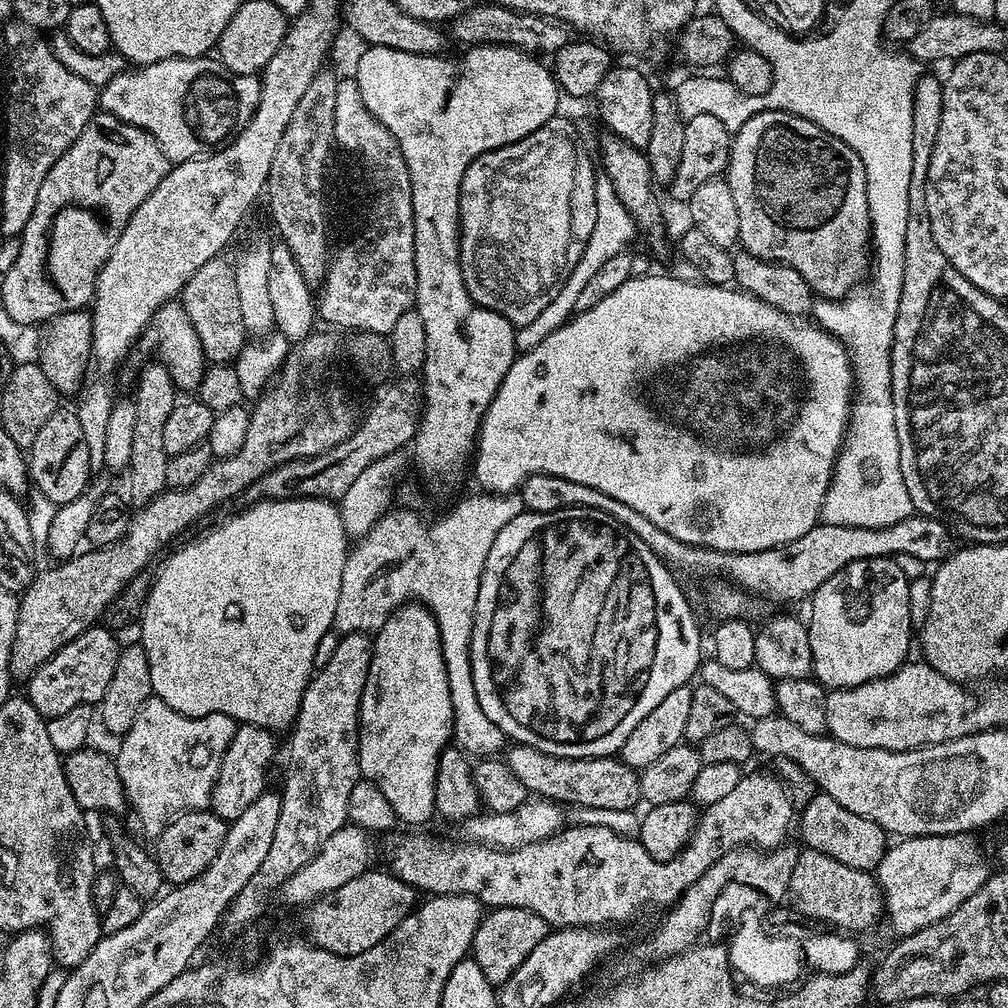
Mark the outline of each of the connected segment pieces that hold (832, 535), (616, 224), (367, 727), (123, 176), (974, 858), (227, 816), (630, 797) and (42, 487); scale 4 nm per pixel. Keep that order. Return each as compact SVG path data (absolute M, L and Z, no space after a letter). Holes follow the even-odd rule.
M534 474L520 485L518 495L529 512L549 512L559 508L602 510L618 518L618 522L622 522L626 530L642 538L642 542L646 542L646 546L650 546L654 555L664 561L669 569L677 573L689 572L692 576L700 576L703 572L716 572L712 574L720 578L731 578L737 585L748 590L757 588L772 600L800 600L803 596L804 599L811 597L812 593L818 590L818 586L826 582L826 578L834 578L834 574L838 574L838 570L842 570L850 562L909 556L912 560L925 560L926 563L935 565L954 551L953 533L943 520L935 516L913 514L886 528L834 526L818 522L809 532L802 534L802 538L794 538L792 544L779 544L777 548L767 548L761 552L716 552L713 548L698 548L694 544L682 542L666 534L666 530L658 530L658 526L654 526L650 518L638 514L638 510L633 510L631 506L626 506L626 502L618 502L618 498L610 498L610 494L594 490L594 486L570 482L570 478L558 478L554 474Z
M603 174L597 175L596 178L596 205L598 206L598 214L594 222L594 230L590 233L590 242L586 242L586 250L582 254L578 266L574 266L570 278L566 278L562 290L558 290L554 302L550 302L550 306L546 306L546 310L542 310L542 314L538 314L538 318L534 318L534 322L521 324L516 328L516 346L521 353L529 352L534 346L538 346L538 342L550 338L550 334L554 334L554 330L567 324L576 312L578 294L582 294L586 282L590 282L592 275L609 258L614 258L614 254L629 251L630 245L628 243L638 236L634 218L626 210L626 206L622 204L622 198L618 198L618 194L614 192L610 178Z
M409 602L388 617L372 641L368 677L360 699L360 775L386 794L386 802L394 806L397 821L424 824L436 812L434 786L438 758L452 739L450 682L446 676L438 622L428 607Z
M103 110L97 111L86 130L78 134L74 146L70 146L70 150L54 162L51 178L56 182L56 213L49 234L47 267L56 292L55 316L78 312L91 305L96 295L98 274L110 258L125 222L132 217L134 210L138 210L138 206L142 206L142 202L146 202L146 198L150 198L154 186L162 182L169 167L170 162L162 146L158 146L149 132L138 126L130 126ZM84 208L104 216L104 220L84 220Z
M972 834L909 836L897 839L884 853L874 872L884 891L886 920L892 923L897 937L909 936L938 923L986 883L990 869L976 838Z
M240 724L234 738L222 758L222 766L218 770L216 785L212 791L211 811L226 822L234 821L246 806L254 802L266 790L264 779L268 776L268 767L272 764L272 755L276 752L277 737L267 728L259 728L253 724Z
M516 744L507 749L506 759L510 770L518 774L518 782L522 782L522 786L526 786L528 793L536 798L547 798L561 806L581 804L584 808L597 808L600 812L628 812L635 804L641 803L639 771L626 766L615 755L591 756L589 760L586 758L561 760L555 756L548 756L545 752L534 750L525 744Z
M57 410L42 426L38 438L34 438L27 453L28 474L35 491L42 493L54 505L72 502L82 495L94 473L90 466L90 446L82 434L82 422L78 422L75 411Z

